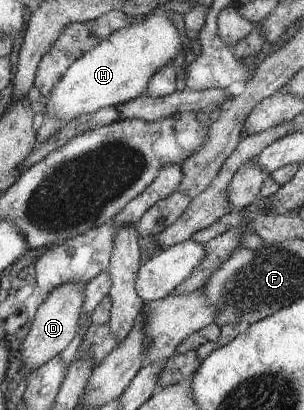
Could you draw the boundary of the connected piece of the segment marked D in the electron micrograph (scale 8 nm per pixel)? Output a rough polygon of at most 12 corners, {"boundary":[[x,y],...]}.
{"boundary":[[65,282],[39,306],[21,344],[38,370],[79,332],[86,285]]}

